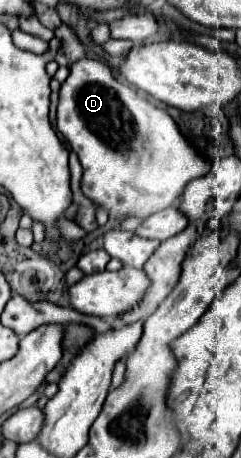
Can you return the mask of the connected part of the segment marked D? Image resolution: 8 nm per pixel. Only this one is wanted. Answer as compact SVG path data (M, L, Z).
M83 57L71 65L71 73L59 91L57 127L69 139L69 145L83 165L83 193L91 201L103 205L111 219L123 215L149 217L151 213L165 209L177 195L183 193L191 179L197 179L211 169L211 163L195 153L195 149L179 133L175 121L163 109L141 97L135 87L121 83L111 67L97 59Z

